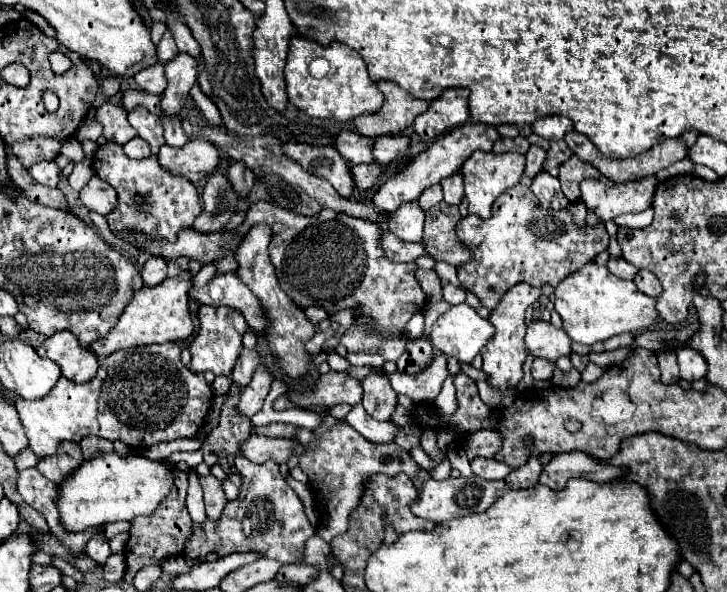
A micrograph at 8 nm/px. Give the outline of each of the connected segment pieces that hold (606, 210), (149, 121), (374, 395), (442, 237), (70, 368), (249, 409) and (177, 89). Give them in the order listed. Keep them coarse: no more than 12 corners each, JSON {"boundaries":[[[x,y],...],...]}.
{"boundaries":[[[656,177],[626,185],[586,179],[582,203],[610,221],[652,205]],[[148,109],[128,113],[128,121],[152,153],[164,145],[162,123]],[[384,375],[362,381],[362,405],[378,421],[390,421],[398,403]],[[446,201],[426,211],[424,245],[454,267],[472,261],[458,239],[462,219]],[[60,331],[36,351],[58,363],[62,375],[88,383],[98,371],[94,351]],[[260,365],[242,391],[236,413],[252,419],[270,391],[268,369]],[[178,53],[166,63],[162,107],[180,115],[200,61]]]}

